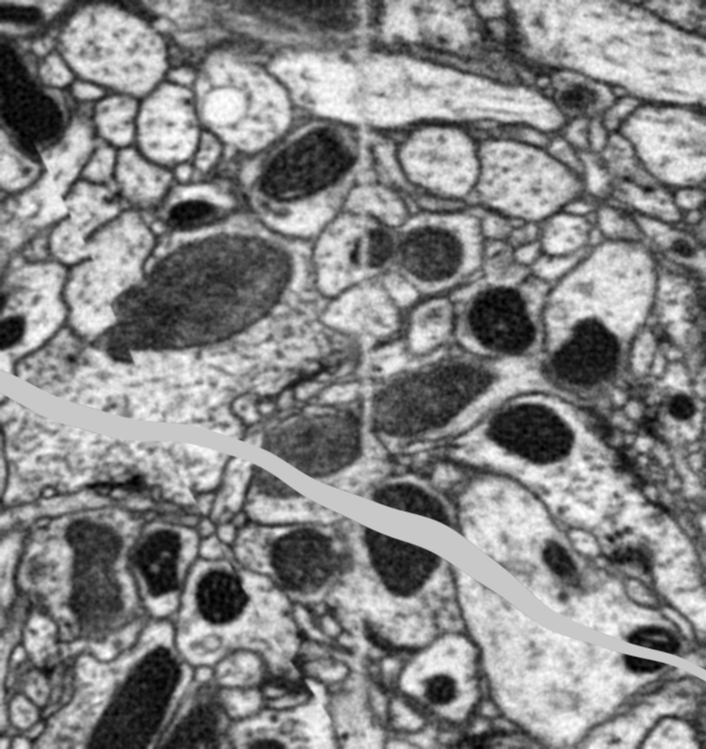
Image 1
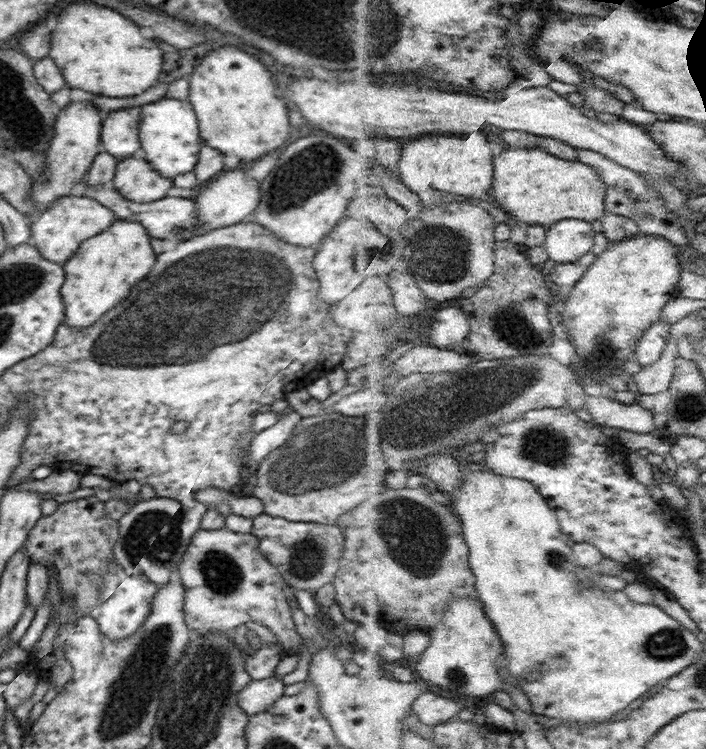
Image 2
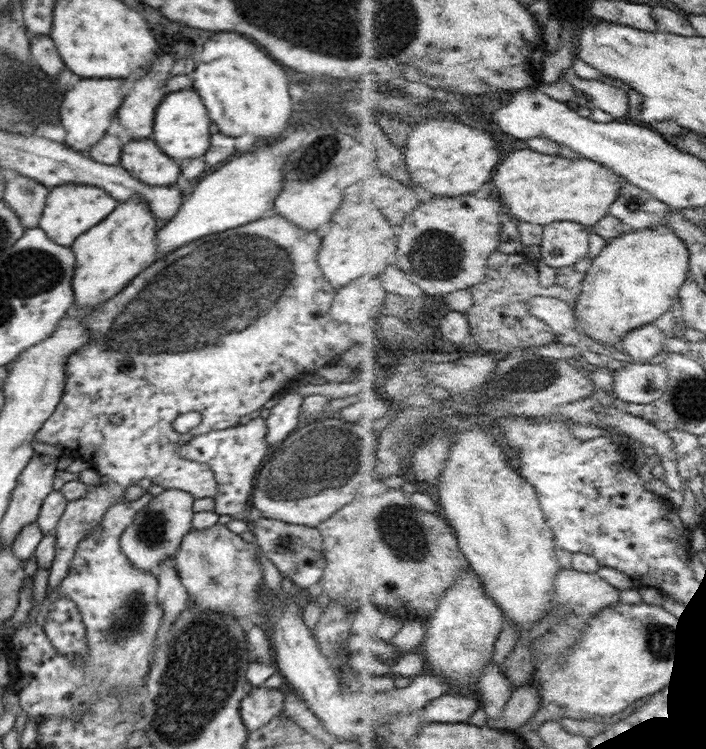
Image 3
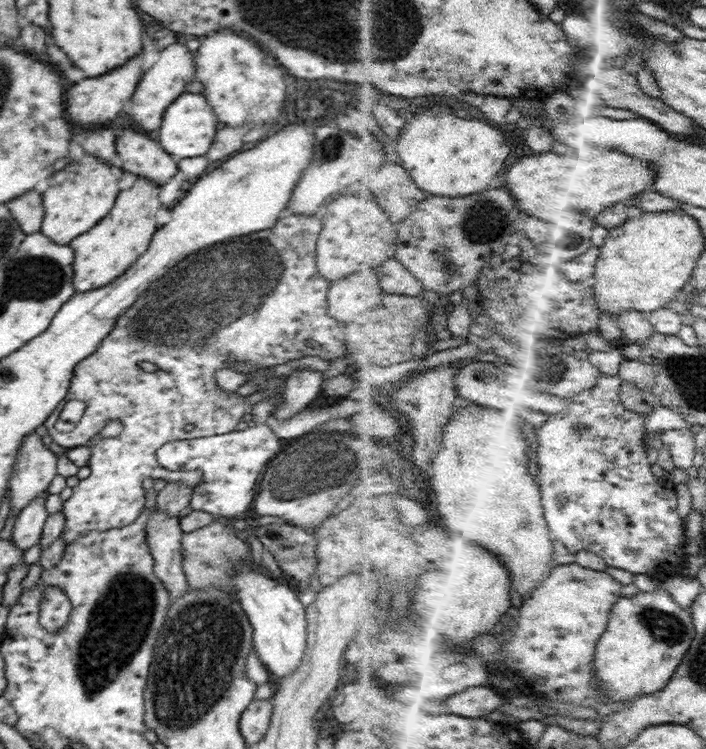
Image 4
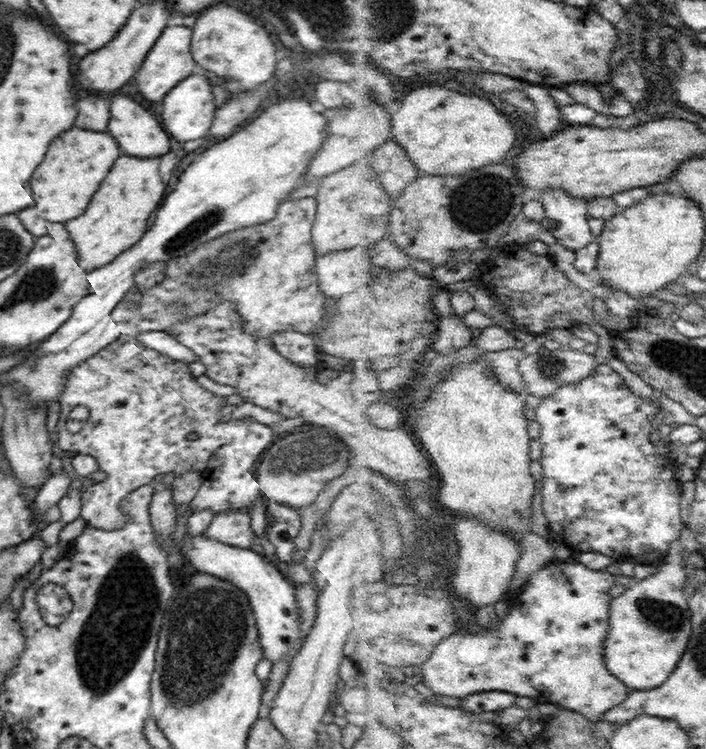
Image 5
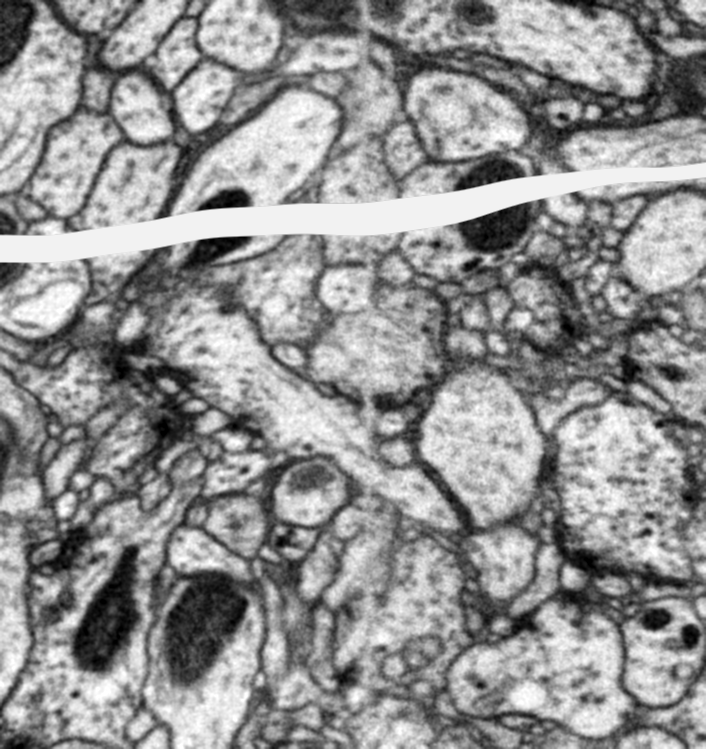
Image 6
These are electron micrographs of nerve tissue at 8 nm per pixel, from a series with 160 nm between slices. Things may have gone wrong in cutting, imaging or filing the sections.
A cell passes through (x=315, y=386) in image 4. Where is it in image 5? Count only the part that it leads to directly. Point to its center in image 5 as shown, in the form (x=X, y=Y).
(x=300, y=349)

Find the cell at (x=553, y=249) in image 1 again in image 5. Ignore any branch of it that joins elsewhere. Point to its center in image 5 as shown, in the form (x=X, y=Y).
(x=573, y=216)

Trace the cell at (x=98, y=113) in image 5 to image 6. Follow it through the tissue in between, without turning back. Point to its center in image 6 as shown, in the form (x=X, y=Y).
(x=97, y=82)

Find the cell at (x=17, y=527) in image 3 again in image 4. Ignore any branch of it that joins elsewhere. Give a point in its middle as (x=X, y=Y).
(x=36, y=466)

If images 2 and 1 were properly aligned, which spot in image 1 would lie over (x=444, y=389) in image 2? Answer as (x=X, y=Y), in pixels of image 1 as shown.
(x=439, y=377)

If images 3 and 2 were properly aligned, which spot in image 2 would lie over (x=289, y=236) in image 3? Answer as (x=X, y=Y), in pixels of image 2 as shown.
(x=284, y=242)

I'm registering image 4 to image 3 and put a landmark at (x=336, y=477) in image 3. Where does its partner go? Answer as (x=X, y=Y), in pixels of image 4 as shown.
(x=335, y=482)

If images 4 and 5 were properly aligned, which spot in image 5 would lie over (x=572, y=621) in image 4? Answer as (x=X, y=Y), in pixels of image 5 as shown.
(x=565, y=617)

